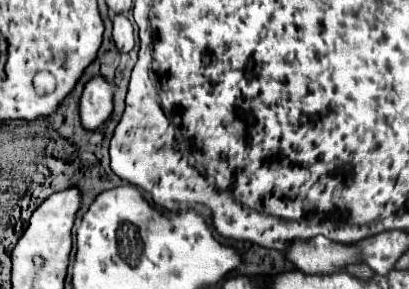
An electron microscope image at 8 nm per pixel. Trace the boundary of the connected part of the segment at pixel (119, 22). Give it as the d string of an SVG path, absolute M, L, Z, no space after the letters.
M114 16L114 30L112 30L112 38L114 44L118 48L118 52L128 54L134 48L134 34L132 34L132 24L126 16Z

